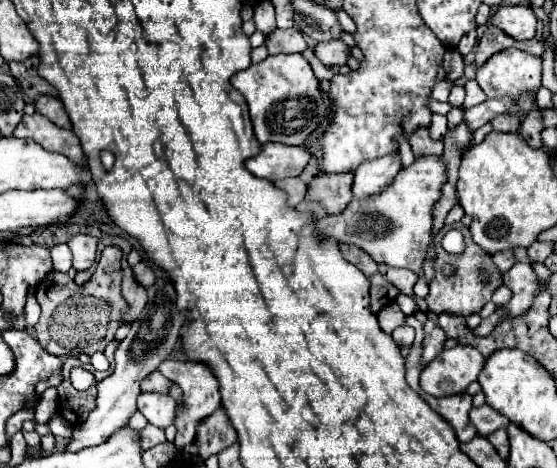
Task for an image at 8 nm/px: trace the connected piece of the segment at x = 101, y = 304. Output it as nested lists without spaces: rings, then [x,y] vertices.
[[[102,252],[92,280],[88,280],[84,286],[78,286],[74,280],[68,278],[68,274],[60,272],[50,272],[38,284],[36,298],[42,306],[42,316],[34,326],[34,330],[38,344],[46,352],[60,356],[62,346],[72,354],[92,356],[96,352],[102,352],[106,344],[114,340],[114,334],[120,326],[120,316],[128,308],[128,304],[120,294],[120,278],[122,278],[120,260],[122,252]]]

